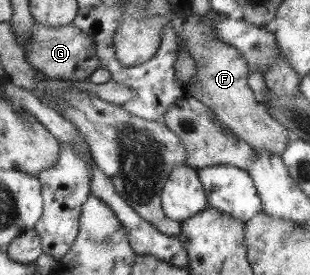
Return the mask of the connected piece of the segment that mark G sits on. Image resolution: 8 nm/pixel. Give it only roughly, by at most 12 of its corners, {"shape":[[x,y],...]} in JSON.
{"shape":[[34,22],[17,38],[49,80],[86,81],[101,67],[94,39],[72,23]]}

